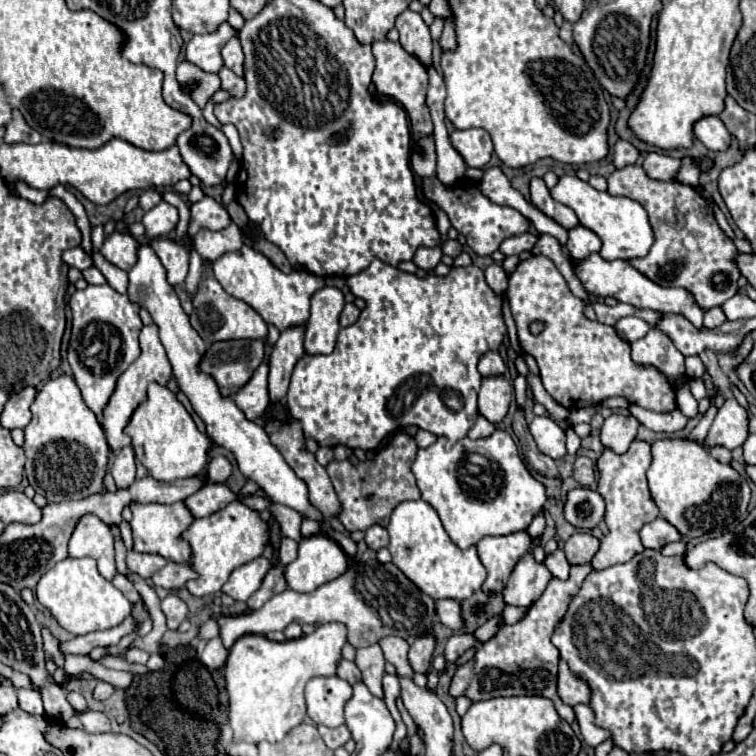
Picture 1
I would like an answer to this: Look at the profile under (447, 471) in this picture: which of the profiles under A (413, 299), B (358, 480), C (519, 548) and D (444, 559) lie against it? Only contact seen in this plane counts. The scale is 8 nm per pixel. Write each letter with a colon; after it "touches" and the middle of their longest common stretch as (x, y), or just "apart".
A: touches (453, 442)
B: touches (413, 476)
C: touches (498, 536)
D: touches (444, 527)

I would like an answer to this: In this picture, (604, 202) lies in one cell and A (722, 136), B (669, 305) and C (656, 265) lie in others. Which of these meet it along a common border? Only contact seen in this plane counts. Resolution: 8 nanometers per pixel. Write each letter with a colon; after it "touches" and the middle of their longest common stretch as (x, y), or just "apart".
A: apart
B: touches (612, 259)
C: touches (647, 219)

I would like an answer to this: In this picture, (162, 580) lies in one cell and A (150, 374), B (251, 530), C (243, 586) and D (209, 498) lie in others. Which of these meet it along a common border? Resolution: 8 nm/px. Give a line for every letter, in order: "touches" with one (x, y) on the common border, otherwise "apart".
A: apart
B: touches (190, 578)
C: apart
D: apart

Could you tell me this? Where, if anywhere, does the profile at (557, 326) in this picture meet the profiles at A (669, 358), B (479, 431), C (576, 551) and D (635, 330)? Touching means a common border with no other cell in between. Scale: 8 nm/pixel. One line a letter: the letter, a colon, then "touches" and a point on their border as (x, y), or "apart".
A: touches (651, 365)
B: apart
C: apart
D: touches (619, 336)

